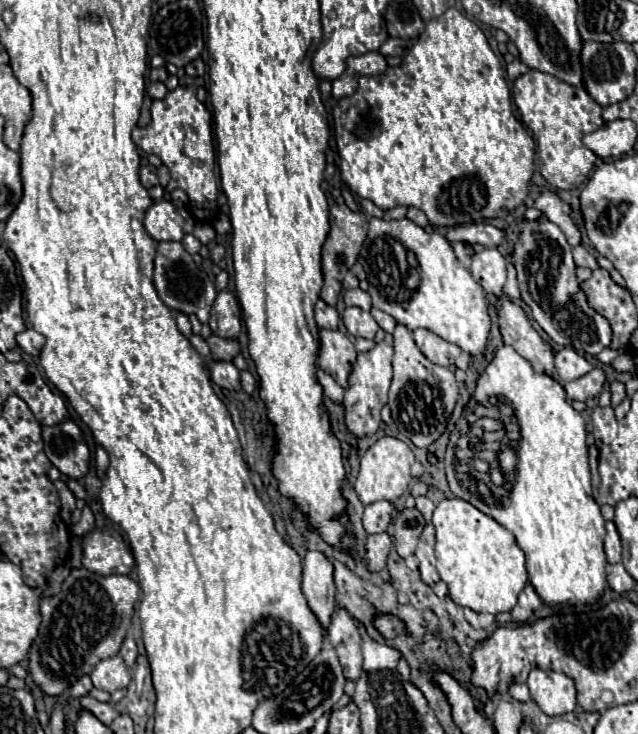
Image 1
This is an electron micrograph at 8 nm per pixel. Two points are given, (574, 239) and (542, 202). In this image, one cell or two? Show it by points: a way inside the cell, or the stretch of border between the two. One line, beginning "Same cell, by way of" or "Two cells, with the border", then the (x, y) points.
Same cell, by way of (552, 202)

